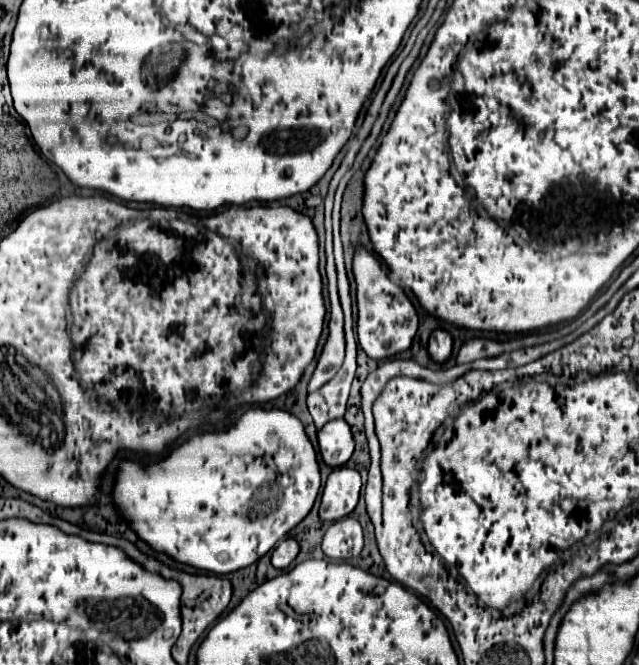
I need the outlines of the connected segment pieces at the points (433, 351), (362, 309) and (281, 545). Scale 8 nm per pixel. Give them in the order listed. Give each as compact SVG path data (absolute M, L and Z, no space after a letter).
M433 331L433 335L429 337L429 357L431 361L437 361L437 363L445 363L449 357L451 357L451 345L453 345L453 339L447 331Z
M357 247L353 259L353 275L357 281L357 307L359 307L357 337L367 357L383 361L407 351L415 337L419 317L413 303L407 299L405 291L395 285L395 279L387 271L383 271L379 259L367 253L363 247Z
M291 537L289 539L283 539L275 547L275 551L271 555L271 563L273 563L275 569L287 569L293 563L293 559L297 557L297 553L299 553L297 541L291 539Z

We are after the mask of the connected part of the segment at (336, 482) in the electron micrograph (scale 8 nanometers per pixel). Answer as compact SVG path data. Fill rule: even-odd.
M337 467L327 477L319 515L323 521L335 521L349 515L361 491L361 475L351 467Z

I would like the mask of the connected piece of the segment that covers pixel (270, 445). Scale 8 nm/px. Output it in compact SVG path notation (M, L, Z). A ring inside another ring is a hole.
M251 407L229 431L195 435L181 447L173 449L157 465L139 469L133 461L123 459L113 497L123 517L155 551L163 551L197 569L225 575L255 563L299 521L303 521L311 511L319 489L319 463L303 423L287 411Z

